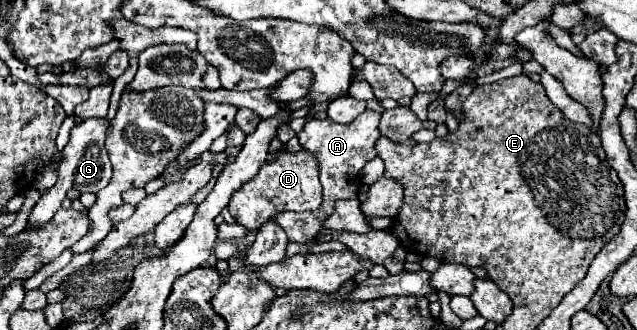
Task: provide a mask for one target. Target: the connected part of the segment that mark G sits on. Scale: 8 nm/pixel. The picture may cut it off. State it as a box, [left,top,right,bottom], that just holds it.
[28,118,112,226]

